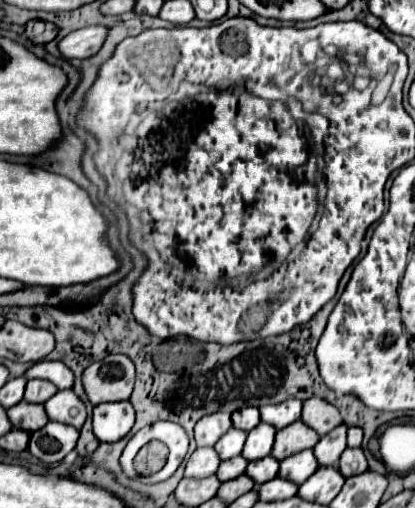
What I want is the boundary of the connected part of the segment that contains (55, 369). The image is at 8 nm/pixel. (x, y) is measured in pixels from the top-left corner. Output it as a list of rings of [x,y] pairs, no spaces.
[[[37,361],[33,367],[25,371],[25,379],[47,379],[57,389],[71,389],[73,387],[73,373],[61,361]]]

